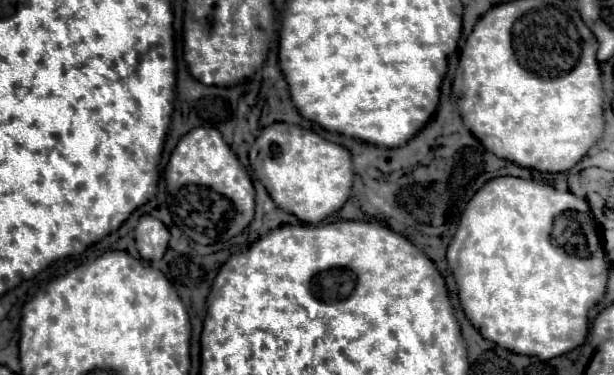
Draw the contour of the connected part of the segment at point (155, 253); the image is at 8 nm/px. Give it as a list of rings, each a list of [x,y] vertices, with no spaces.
[[[143,215],[135,227],[135,241],[137,241],[137,251],[143,259],[159,261],[167,251],[169,231],[159,219]]]

